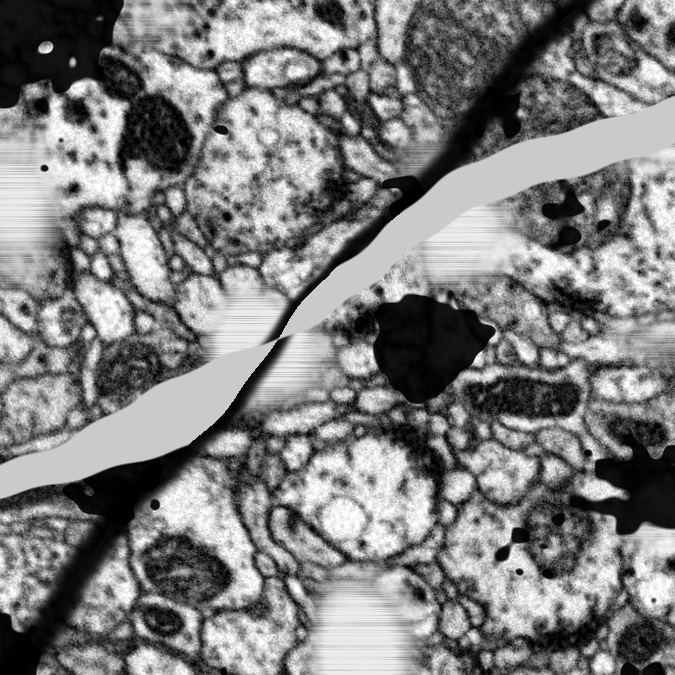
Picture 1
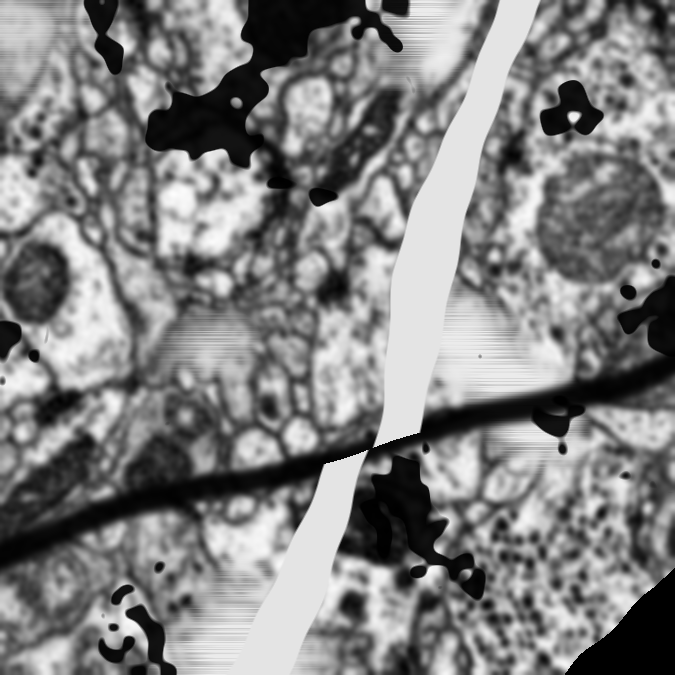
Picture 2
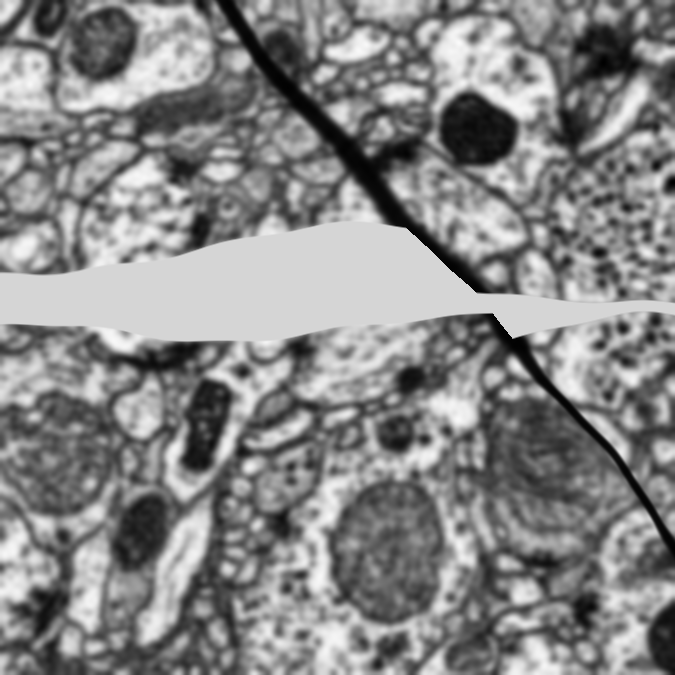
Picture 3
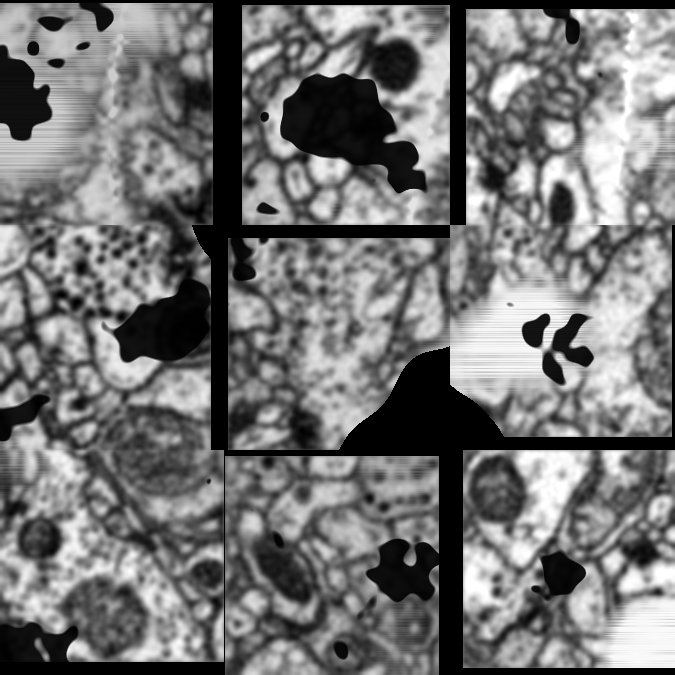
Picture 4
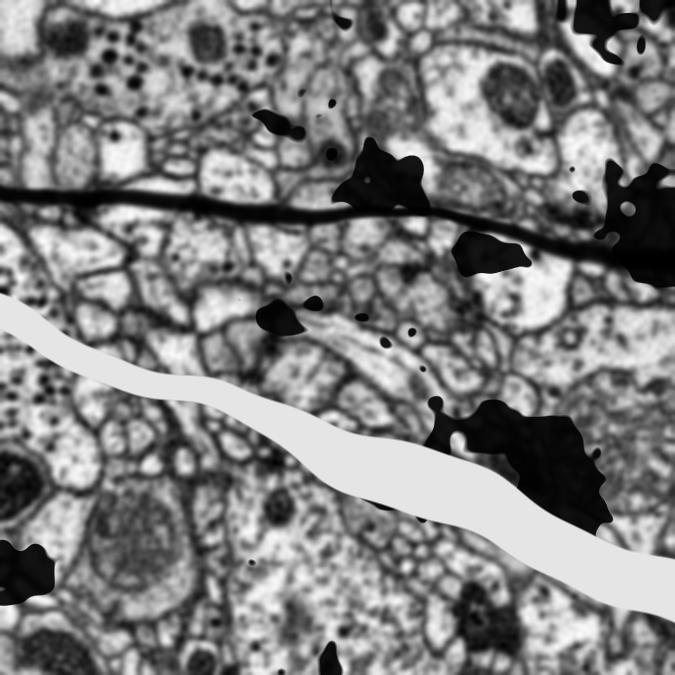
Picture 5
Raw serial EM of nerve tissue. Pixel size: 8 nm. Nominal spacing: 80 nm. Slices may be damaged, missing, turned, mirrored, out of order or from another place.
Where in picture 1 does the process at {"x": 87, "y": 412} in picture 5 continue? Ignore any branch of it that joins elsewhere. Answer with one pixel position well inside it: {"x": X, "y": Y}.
{"x": 284, "y": 67}

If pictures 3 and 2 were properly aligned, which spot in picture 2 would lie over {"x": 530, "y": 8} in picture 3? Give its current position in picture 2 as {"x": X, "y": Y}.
{"x": 318, "y": 648}

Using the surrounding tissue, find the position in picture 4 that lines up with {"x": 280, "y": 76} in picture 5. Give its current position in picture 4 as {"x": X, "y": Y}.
{"x": 382, "y": 533}

